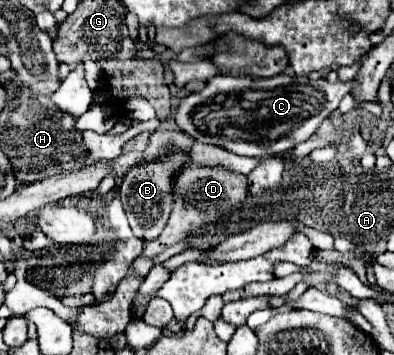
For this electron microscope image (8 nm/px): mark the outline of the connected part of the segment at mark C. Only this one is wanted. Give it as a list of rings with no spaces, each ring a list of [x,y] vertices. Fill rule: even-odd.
[[[284,72],[256,80],[218,74],[208,80],[204,90],[180,100],[176,122],[182,132],[198,142],[222,146],[238,156],[266,158],[272,154],[286,154],[316,132],[320,122],[338,108],[342,96],[346,96],[354,84],[354,80],[330,84],[328,80],[288,76]]]

